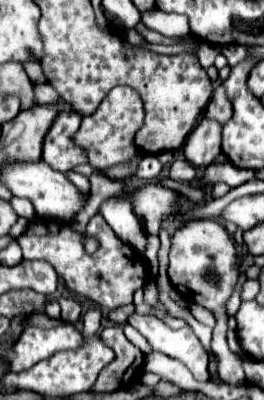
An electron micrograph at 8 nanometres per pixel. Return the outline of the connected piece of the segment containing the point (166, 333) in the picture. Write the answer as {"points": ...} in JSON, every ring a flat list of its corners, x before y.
{"points":[[132,314,128,318,128,324,134,326,150,342,152,350,184,362,196,380,200,380,200,382,210,380,208,352,202,348,200,340,196,338,196,334,192,332,190,326,172,330,158,318,140,316,140,314]]}

